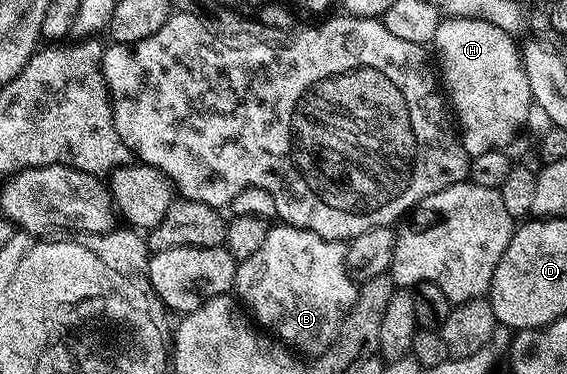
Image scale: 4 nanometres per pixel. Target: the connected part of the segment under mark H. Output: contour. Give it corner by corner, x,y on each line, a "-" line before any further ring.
443,18
437,26
433,41
437,72
470,157
485,154
485,150
506,149
507,143
519,131
523,132
527,123
533,101
529,78
525,78
521,48
518,43
515,45
514,38
512,33
493,22
473,18

